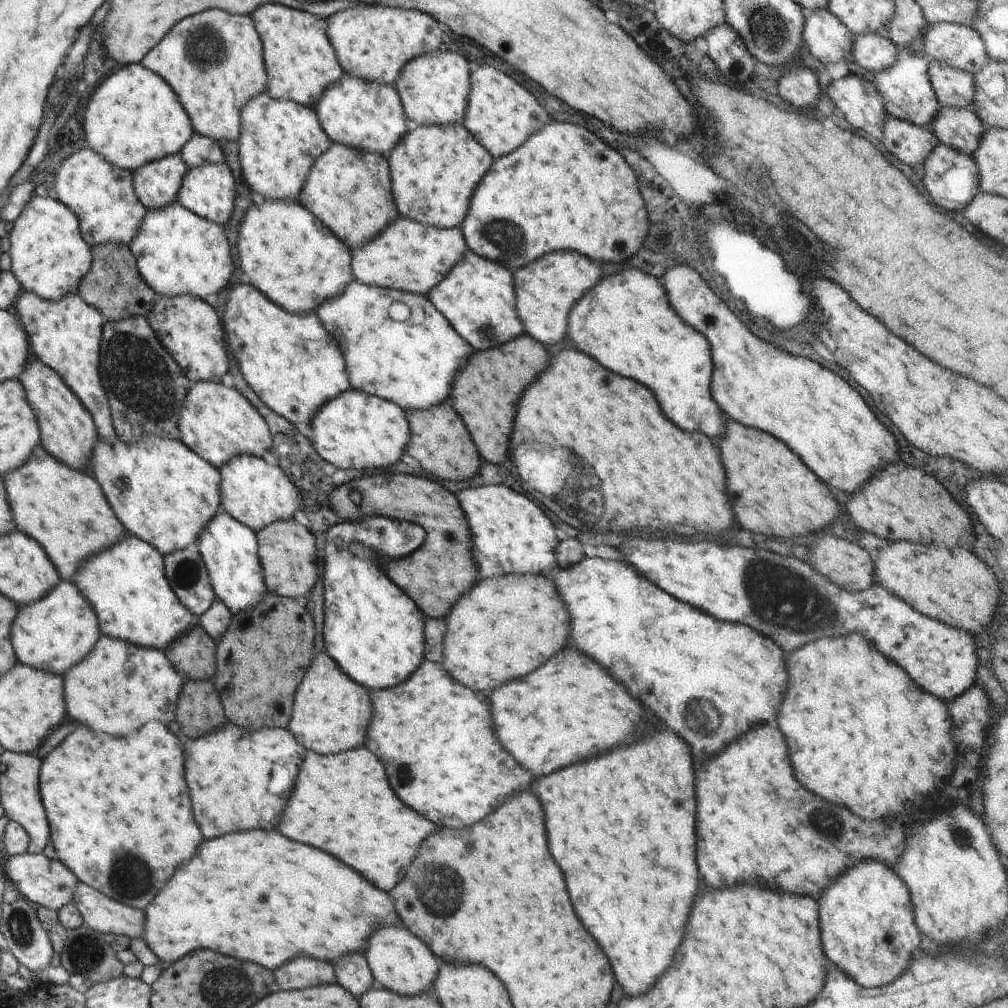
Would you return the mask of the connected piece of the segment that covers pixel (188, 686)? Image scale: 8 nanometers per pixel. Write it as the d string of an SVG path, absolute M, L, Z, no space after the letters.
M184 677L183 691L180 693L177 703L175 720L180 725L182 740L194 740L206 736L228 722L213 681L192 681Z

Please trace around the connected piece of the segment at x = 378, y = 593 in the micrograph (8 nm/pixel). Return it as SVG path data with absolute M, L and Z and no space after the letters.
M396 519L388 520L388 528L356 528L354 521L346 521L342 523L335 524L328 528L326 533L326 544L325 544L325 573L324 573L324 642L327 650L327 654L331 656L337 662L337 665L340 667L340 670L348 675L352 680L356 681L360 685L364 685L367 689L387 689L395 687L396 685L402 684L405 680L409 679L409 676L412 676L412 673L423 663L424 658L424 645L425 645L425 634L424 634L424 625L425 625L425 614L418 608L418 605L411 600L411 598L405 593L402 592L401 588L398 588L389 578L387 573L382 570L382 565L376 559L368 558L359 558L355 556L348 550L348 546L352 542L360 542L364 544L366 548L370 548L373 551L379 553L386 558L396 558L399 556L408 556L410 553L413 553L415 550L418 550L424 539L426 538L426 531L417 524L409 523L408 521L399 521Z

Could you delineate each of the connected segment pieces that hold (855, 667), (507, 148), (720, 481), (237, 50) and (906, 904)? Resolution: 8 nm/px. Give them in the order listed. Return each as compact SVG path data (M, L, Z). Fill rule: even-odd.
M850 633L842 638L820 638L808 646L804 646L798 652L792 652L788 658L788 692L784 696L784 704L778 716L778 726L782 734L786 736L788 742L788 754L792 760L792 766L796 770L796 778L808 788L810 792L816 792L824 800L832 804L846 806L852 814L864 820L875 821L878 818L888 818L896 814L904 814L912 808L918 806L908 806L908 798L914 792L926 794L926 800L930 798L932 792L936 792L936 780L948 780L954 772L954 762L957 760L956 743L951 735L953 720L947 709L948 703L936 696L922 690L911 678L907 676L906 671L898 668L897 664L892 664L884 660L876 650L870 648L868 641L860 633Z
M485 64L473 67L471 72L471 91L464 125L494 159L514 152L528 140L530 135L542 130L550 121L550 116L540 103L538 103L536 97L532 96L517 81L502 74L502 71L486 66Z
M574 348L562 350L562 352L552 360L550 368L548 368L544 374L540 374L538 380L536 380L532 386L525 388L522 398L517 404L516 416L513 421L513 431L511 432L509 440L512 448L510 458L513 460L512 469L520 479L524 491L529 492L550 508L552 512L558 514L560 520L579 529L582 536L586 535L586 532L582 531L585 529L588 530L588 526L586 525L588 523L595 524L598 522L605 511L602 492L604 492L604 496L606 496L606 516L604 516L604 518L606 518L606 520L604 520L606 524L596 524L596 530L604 530L604 528L610 528L612 532L646 530L646 518L648 518L648 516L656 522L656 526L664 528L666 532L670 530L672 534L678 534L678 536L692 536L692 534L698 534L698 532L700 532L700 534L724 534L724 532L728 532L732 526L736 528L734 516L732 516L732 506L730 506L728 496L726 496L726 474L724 474L724 468L722 468L722 462L720 462L720 450L710 442L710 438L704 436L704 434L700 434L700 432L684 432L684 430L680 430L678 426L674 426L668 418L664 418L664 414L662 414L662 410L660 410L660 404L656 402L654 394L648 390L647 386L642 386L642 384L634 379L622 378L622 376L618 376L618 374L612 374L610 370L602 368L597 360L588 358L587 354L582 354L582 352L574 350ZM534 442L558 444L558 446L566 446L566 448L542 448L542 450L538 450L538 448L534 446ZM582 458L594 466L596 474L598 474L600 478L604 478L604 480L602 480L602 492L596 490L596 486L594 486L596 482L594 482L594 480L590 482L590 476L586 476L586 470L582 468L582 466L586 466L586 462L584 462Z
M208 9L183 18L142 60L149 71L160 75L176 93L191 120L193 130L215 141L236 141L241 135L241 110L255 96L267 92L268 77L263 46L250 15Z
M874 859L857 862L841 873L816 902L825 955L856 984L867 989L883 987L893 983L907 969L914 950L919 948L920 932L915 923L910 891L892 868Z

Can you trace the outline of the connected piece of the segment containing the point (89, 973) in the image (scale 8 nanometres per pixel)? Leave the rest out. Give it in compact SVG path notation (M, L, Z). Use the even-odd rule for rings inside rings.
M86 924L67 931L61 965L72 976L80 974L93 983L116 978L124 970L112 945L104 940L103 933Z

